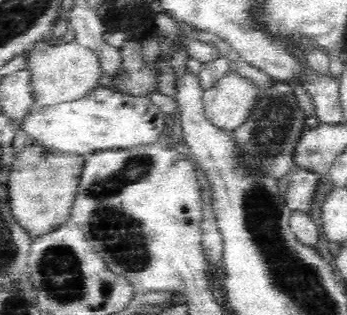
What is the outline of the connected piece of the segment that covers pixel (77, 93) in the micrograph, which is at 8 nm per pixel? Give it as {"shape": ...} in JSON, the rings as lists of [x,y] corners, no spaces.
{"shape":[[[48,38],[28,47],[24,53],[24,70],[31,76],[33,109],[47,109],[63,102],[79,100],[95,87],[102,76],[98,55],[87,46],[73,40],[56,44]]]}

